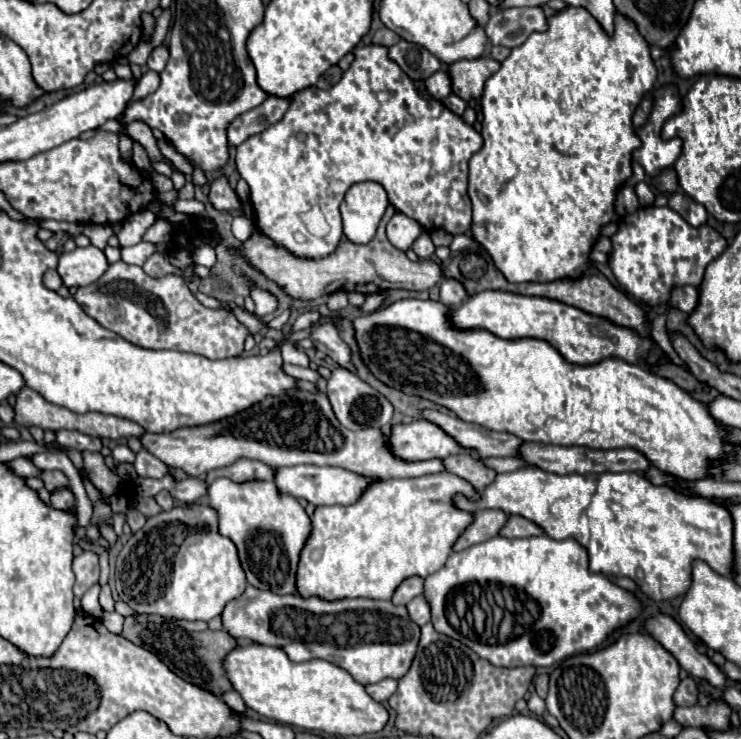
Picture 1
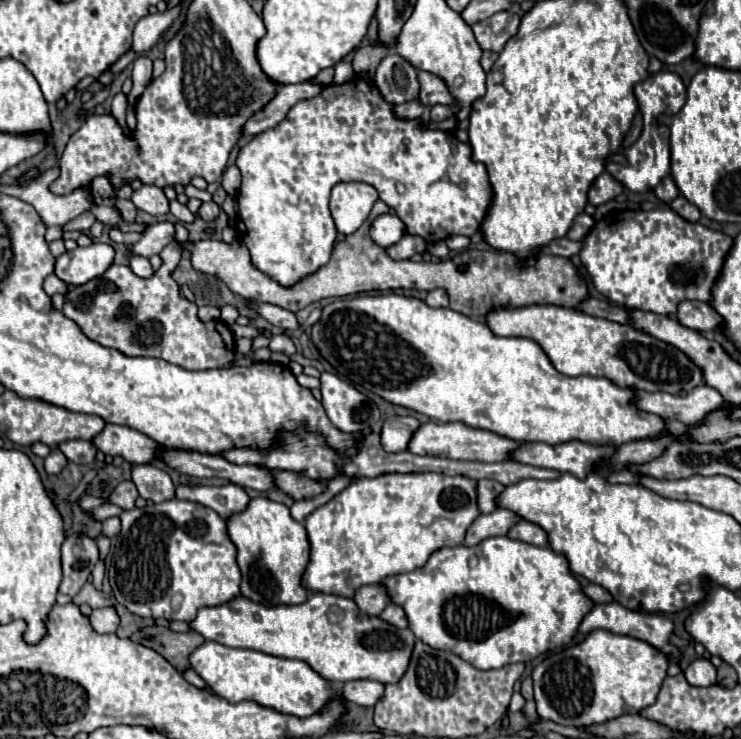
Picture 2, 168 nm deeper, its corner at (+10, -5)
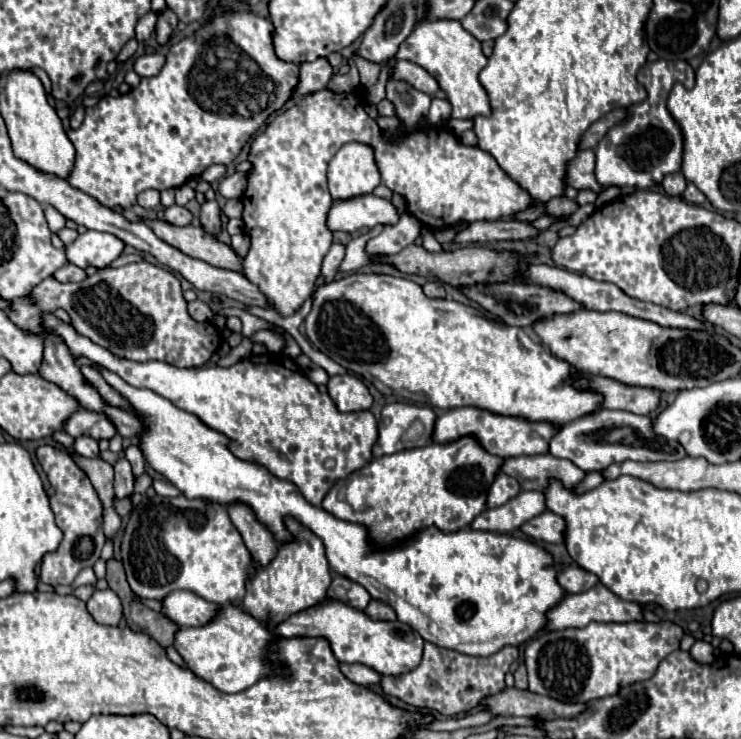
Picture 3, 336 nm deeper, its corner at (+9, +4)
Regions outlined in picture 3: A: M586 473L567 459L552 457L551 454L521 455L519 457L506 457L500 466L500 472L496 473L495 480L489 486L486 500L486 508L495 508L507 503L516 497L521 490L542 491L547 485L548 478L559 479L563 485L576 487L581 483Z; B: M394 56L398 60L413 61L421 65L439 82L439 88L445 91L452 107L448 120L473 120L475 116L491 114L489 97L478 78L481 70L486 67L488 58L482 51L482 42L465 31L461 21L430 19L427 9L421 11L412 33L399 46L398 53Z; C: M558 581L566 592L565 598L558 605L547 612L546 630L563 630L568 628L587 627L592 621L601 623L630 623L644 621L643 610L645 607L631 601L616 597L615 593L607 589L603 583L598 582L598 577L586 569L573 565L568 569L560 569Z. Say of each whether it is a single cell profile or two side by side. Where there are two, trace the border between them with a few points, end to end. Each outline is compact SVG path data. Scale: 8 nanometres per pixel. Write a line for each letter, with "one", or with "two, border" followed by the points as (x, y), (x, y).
A: two, border (500, 472), (509, 474), (522, 489)
B: one
C: two, border (598, 582), (585, 591), (566, 594)

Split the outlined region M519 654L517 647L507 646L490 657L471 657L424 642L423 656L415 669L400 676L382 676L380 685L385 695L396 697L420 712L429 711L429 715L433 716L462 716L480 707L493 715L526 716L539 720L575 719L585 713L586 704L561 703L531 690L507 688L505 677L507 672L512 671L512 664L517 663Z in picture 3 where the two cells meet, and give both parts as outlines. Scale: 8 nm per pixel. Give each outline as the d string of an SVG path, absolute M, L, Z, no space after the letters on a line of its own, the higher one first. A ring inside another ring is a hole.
M424 642L423 656L415 669L400 676L382 676L380 685L385 695L396 697L420 712L429 711L433 716L462 716L482 707L484 700L507 689L505 677L512 671L512 664L517 663L519 654L517 647L507 646L490 657L471 657Z
M516 687L507 688L498 696L484 700L482 707L493 715L526 716L539 720L575 719L586 710L586 704L561 703L552 697Z

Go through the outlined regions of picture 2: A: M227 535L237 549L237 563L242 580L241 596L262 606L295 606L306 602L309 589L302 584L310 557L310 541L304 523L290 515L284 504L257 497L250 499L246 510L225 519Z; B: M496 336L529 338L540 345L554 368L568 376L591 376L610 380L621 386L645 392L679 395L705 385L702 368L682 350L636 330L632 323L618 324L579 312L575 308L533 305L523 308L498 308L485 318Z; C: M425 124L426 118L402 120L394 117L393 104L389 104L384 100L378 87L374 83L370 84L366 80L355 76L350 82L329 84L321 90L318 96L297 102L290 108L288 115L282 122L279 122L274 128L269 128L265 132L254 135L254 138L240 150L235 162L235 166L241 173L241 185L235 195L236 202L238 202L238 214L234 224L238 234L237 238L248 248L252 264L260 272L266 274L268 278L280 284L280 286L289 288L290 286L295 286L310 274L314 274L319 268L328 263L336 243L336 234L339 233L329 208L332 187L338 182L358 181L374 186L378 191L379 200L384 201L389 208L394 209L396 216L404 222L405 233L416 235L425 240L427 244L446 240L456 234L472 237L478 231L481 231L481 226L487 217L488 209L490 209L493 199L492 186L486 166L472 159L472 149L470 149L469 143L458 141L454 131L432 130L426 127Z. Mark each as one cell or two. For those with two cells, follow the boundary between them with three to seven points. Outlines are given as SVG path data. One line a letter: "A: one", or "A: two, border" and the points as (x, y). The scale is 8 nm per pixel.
A: one
B: one
C: one

